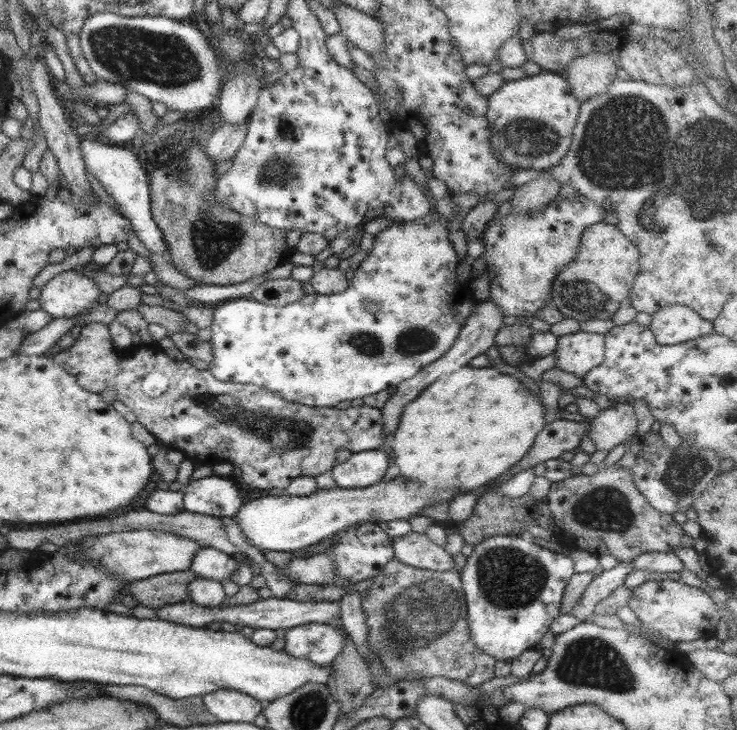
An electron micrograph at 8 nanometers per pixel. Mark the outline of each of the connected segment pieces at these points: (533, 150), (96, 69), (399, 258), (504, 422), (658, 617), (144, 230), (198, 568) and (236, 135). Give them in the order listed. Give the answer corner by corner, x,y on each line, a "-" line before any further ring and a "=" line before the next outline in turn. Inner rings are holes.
542,70
537,75
509,80
489,97
487,119
491,128
491,149
494,156
514,170
544,171
556,167
572,144
574,127
577,125
581,102
573,94
564,74
=
97,12
89,16
80,31
82,56
88,61
92,72
98,79
104,79
115,85
125,86
128,90
162,102
168,110
186,113
192,110
208,108
221,93
225,74
220,67
209,40
202,31
192,24
172,20
166,16
120,16
113,12
=
433,205
433,210
426,219
412,220
411,223
395,222
385,230
380,231
375,236
373,248
368,251
367,257
360,263
358,268
352,270
353,277
349,280
349,285
344,289
344,292
329,295
308,292
301,300
286,306
262,304
251,298
225,301
215,305
215,317
210,326
212,329
210,342
213,346
213,359
212,362
209,362
207,370
217,380
256,385
259,388
280,394
280,396
284,397
284,401
301,404
301,406
306,407
332,408
342,401
364,398
364,396
377,394
387,390
387,388
397,387
402,382
412,378
422,367
428,366
441,356
444,356
444,353
452,348
462,327
468,320
469,314
473,311
474,305
478,302
474,301
474,298
472,298
472,302
465,302
461,296
464,284
456,278
456,268
458,268
458,264
461,261
462,259
449,239
446,219
443,215
438,214
-
367,302
373,302
377,309
375,311
367,309
=
460,368
454,374
438,378
432,386
428,386
414,402
410,402
402,412
402,424
397,425
392,442
394,464
399,468
402,478
417,483
444,484
460,493
469,492
478,487
488,486
509,468
516,465
530,451
537,434
546,426
545,410
521,380
498,374
496,368
=
668,578
648,580
631,590
628,601
643,628
652,628
664,638
675,644
692,642
698,638
712,638
716,635
716,626
720,620
719,607
704,588
693,587
687,582
674,581
=
89,139
81,141
84,164
90,174
98,179
98,182
106,189
106,192
114,198
119,212
130,222
134,234
146,248
154,254
162,254
167,258
168,250
161,228
154,222
151,213
151,197
149,190
149,173
140,166
138,155
130,146
118,146
99,143
=
200,547
194,553
189,569
198,577
221,581
231,579
238,566
239,562
231,554
212,547
=
222,123
222,126
211,133
208,145
204,147
206,154
216,163
232,159
244,142
249,124
231,125

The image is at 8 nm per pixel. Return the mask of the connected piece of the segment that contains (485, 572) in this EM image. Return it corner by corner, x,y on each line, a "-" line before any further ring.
516,534
512,535
496,535
479,542
474,545
473,553
467,557
467,563
464,570
460,572
462,579
462,586
466,595
467,602
467,621
471,630
471,639
475,645
484,651
488,656
496,658
497,661
510,661
518,658
522,652
528,649
538,648
538,641
548,632
551,622
560,614
560,603
564,594
566,585
574,576
574,562
569,556
562,553
556,553
548,548
535,544
534,541
524,540

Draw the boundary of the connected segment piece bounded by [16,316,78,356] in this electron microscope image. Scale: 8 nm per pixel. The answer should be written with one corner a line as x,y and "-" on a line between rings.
74,316
73,318
59,318
59,319
52,319
44,328
41,328
38,332
34,332
32,334
26,335
25,339
21,342
21,345
19,346
19,349
17,350
16,354
22,355
22,356
43,356
47,355
47,350
52,347
54,344
56,344
63,334
66,334
66,332
70,331
70,329
74,325
72,319
76,318
78,316

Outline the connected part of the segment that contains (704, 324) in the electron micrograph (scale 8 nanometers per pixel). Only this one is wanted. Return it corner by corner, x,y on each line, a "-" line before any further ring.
681,304
660,308
652,315
649,328
661,345
683,343
714,332
711,321
704,320
692,308

